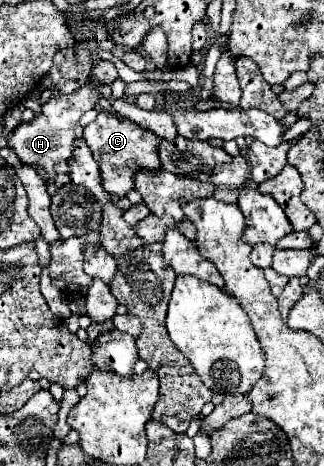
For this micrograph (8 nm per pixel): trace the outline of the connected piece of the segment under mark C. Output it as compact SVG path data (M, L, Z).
M102 109L98 117L90 125L86 125L84 141L90 147L94 161L98 161L100 165L102 185L110 195L124 197L134 187L134 173L138 169L160 169L160 159L158 159L160 137L154 137L154 133L150 133L148 129L134 125L134 121L120 119L110 111Z

